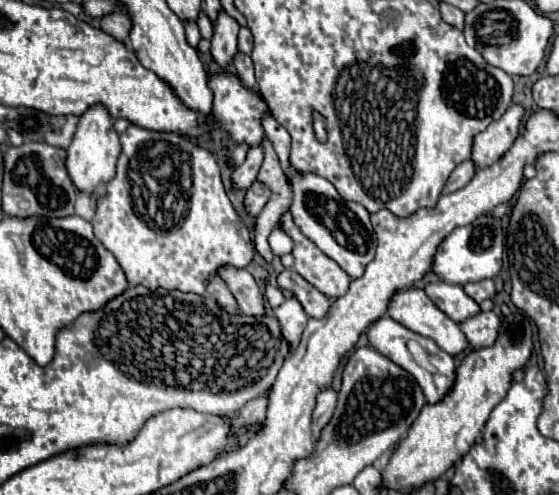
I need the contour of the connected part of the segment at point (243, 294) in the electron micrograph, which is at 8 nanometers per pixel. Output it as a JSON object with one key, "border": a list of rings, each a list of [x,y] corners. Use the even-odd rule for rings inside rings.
{"border":[[[223,267],[223,269],[219,269],[219,275],[227,283],[231,293],[235,295],[235,299],[237,299],[237,303],[245,315],[251,315],[251,317],[267,315],[265,297],[259,291],[257,281],[253,279],[251,273],[247,273],[245,269]]]}

